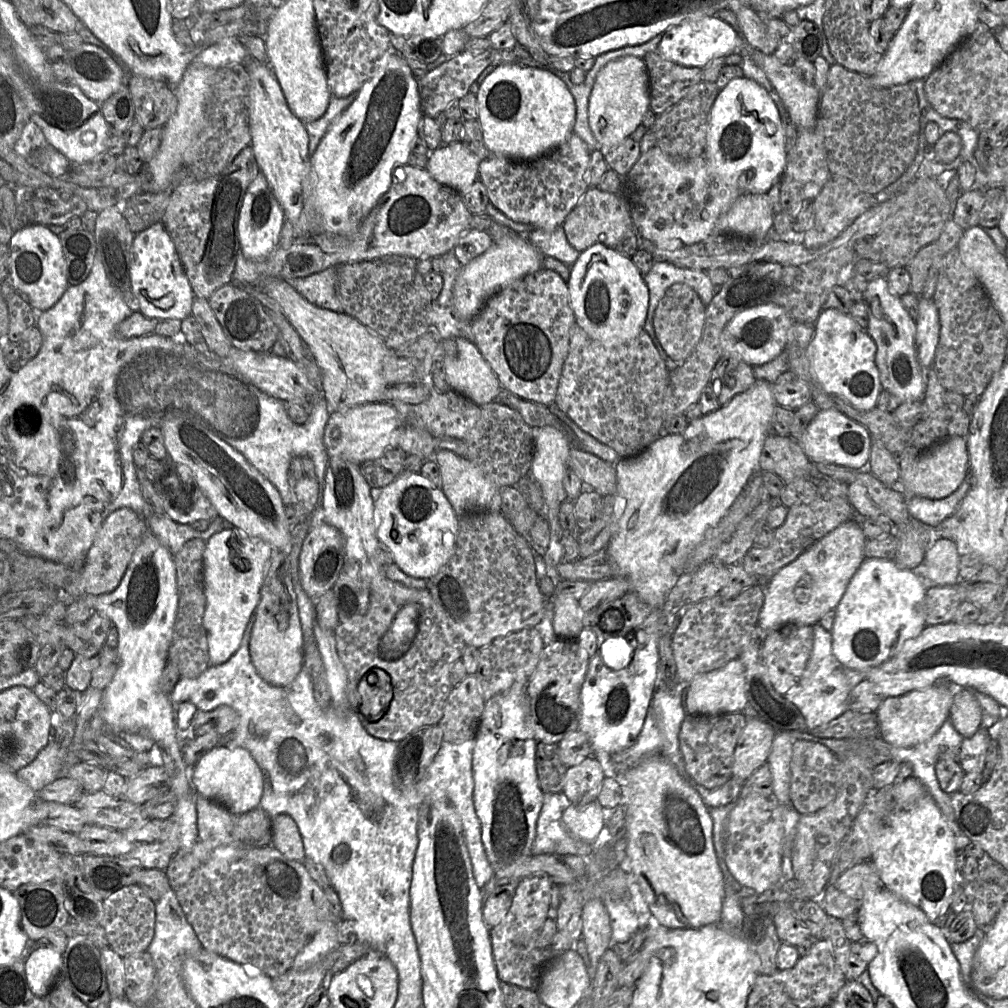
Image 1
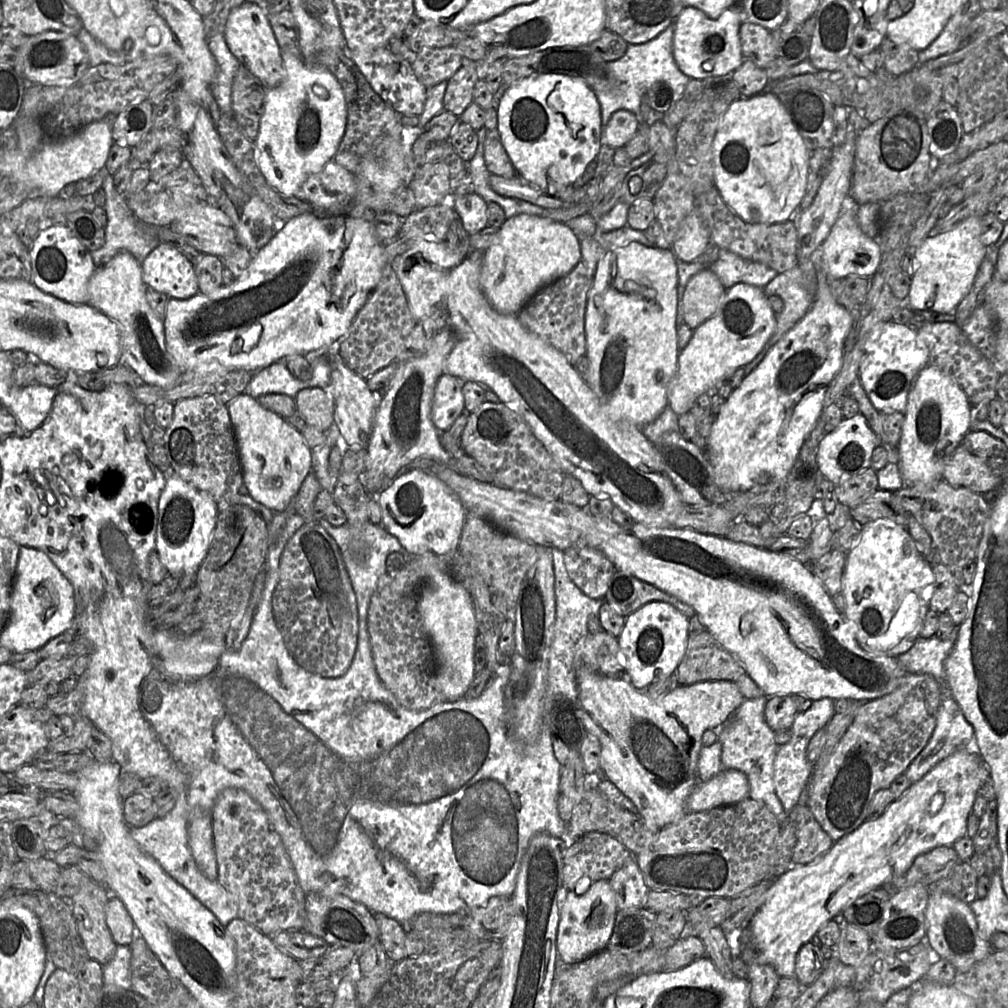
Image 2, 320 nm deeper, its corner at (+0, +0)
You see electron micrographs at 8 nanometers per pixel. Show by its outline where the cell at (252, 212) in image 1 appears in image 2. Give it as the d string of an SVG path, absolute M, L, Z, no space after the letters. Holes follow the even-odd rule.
M283 51L282 59L284 63L284 78L278 86L268 88L265 91L263 115L260 119L260 127L254 143L256 149L256 161L266 182L277 192L283 194L286 197L292 197L297 195L300 196L300 189L305 180L309 176L320 172L325 164L333 159L345 132L347 122L347 108L342 86L328 69L306 62L303 59L301 53L299 55L295 55L293 52Z

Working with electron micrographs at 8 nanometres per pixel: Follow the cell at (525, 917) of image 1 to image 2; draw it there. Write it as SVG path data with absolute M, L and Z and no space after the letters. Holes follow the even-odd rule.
M599 831L585 834L573 844L566 844L563 855L563 885L567 891L583 894L598 880L610 880L624 862L633 857L625 846L611 835Z

